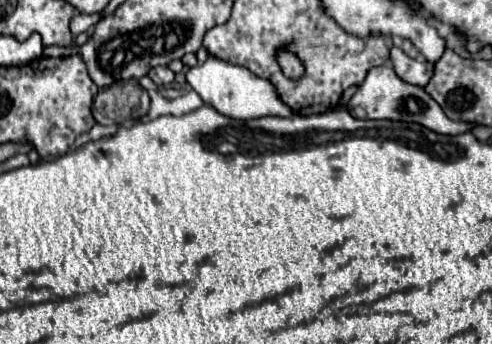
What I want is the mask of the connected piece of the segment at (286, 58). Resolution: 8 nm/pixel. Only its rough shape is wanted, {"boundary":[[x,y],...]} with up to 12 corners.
{"boundary":[[278,51],[282,73],[288,79],[304,75],[302,63],[292,51]]}

